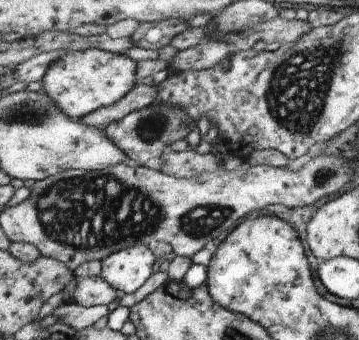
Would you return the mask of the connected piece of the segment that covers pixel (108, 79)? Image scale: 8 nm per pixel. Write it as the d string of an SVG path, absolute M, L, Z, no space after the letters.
M98 48L68 50L64 57L50 65L43 79L43 92L48 93L70 117L82 119L102 107L122 101L137 86L138 67L138 62L128 54Z

